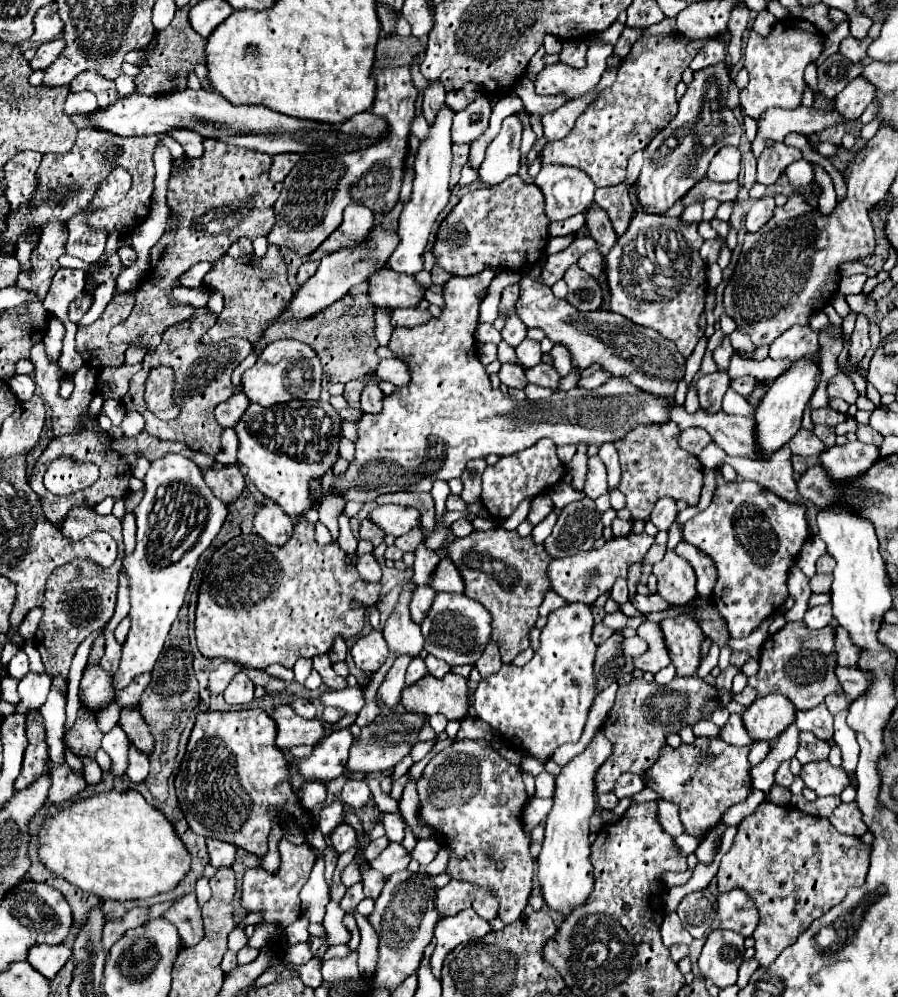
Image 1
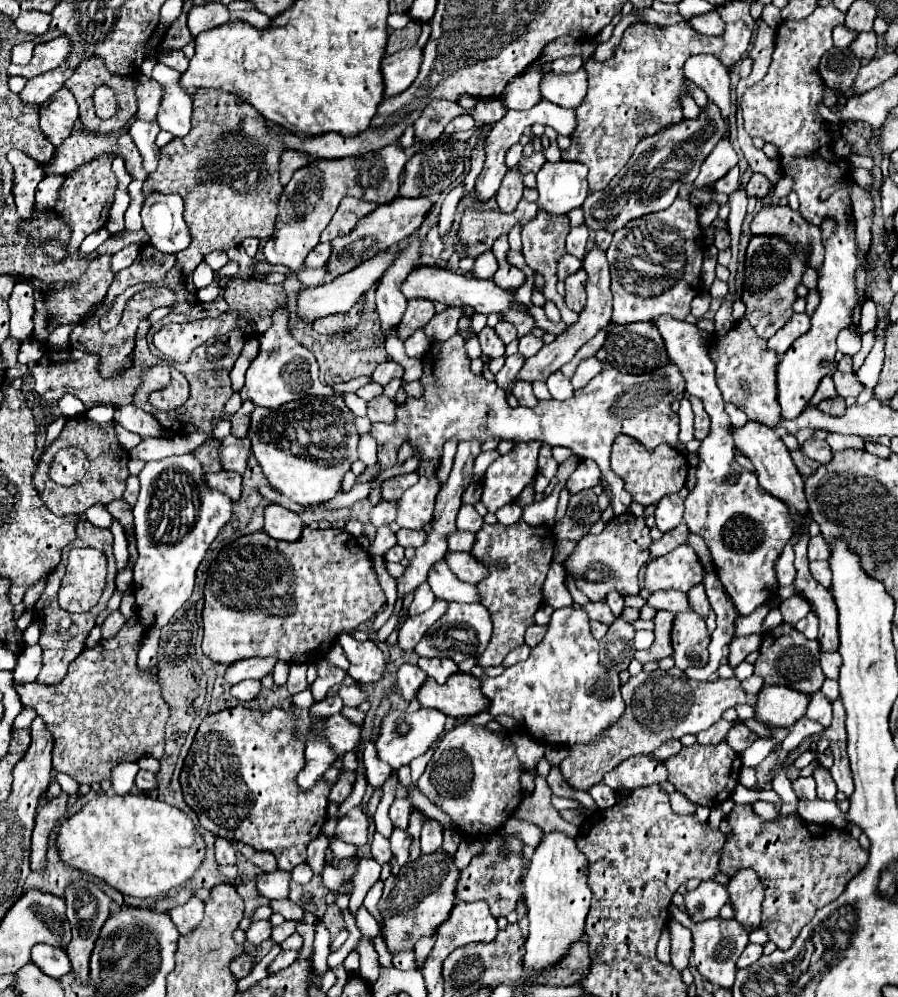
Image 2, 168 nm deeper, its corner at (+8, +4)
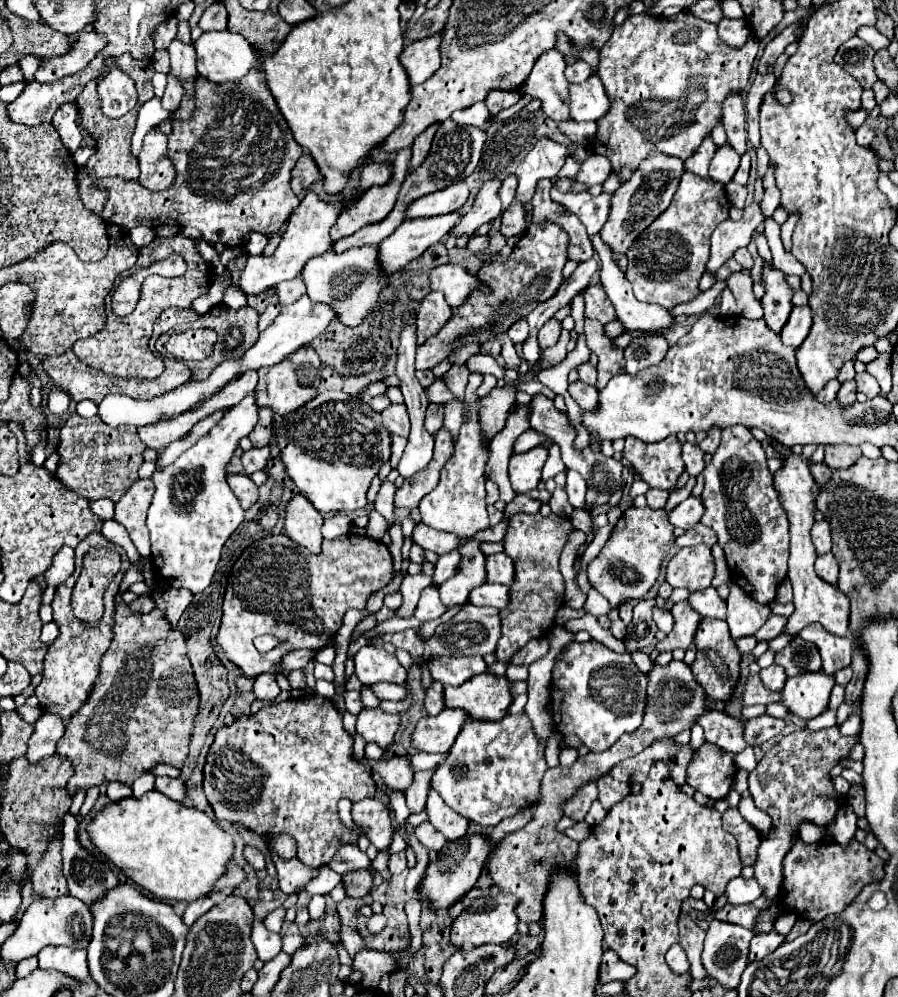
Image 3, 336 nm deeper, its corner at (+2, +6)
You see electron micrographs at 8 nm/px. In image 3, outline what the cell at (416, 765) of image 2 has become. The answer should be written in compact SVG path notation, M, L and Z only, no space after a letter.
M430 787L428 793L428 803L426 803L426 811L428 811L428 821L436 827L436 831L440 831L448 841L460 839L466 835L470 821L464 819L462 815L458 815L456 811L452 811L444 799L440 799L440 795Z

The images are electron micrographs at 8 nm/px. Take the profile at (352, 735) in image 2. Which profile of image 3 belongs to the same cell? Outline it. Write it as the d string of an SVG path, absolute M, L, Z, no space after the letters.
M378 707L376 709L364 709L358 713L356 721L356 733L364 737L366 743L376 743L382 749L392 743L392 737L398 729L398 715L386 715Z

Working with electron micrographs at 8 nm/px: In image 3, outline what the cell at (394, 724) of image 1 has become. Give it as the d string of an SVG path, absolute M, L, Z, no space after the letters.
M446 707L436 717L422 717L410 735L410 743L424 753L448 753L466 721L466 711Z

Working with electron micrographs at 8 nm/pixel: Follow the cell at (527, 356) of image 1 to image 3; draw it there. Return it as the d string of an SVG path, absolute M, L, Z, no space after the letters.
M550 319L540 331L538 331L538 343L540 343L540 349L548 349L548 347L554 347L558 343L558 337L560 337L560 321L556 319Z

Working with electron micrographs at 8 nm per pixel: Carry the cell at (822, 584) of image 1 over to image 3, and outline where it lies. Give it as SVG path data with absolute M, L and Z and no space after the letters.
M826 553L826 555L816 559L816 573L824 581L828 581L830 585L836 585L836 581L838 581L838 563L836 563L832 553Z

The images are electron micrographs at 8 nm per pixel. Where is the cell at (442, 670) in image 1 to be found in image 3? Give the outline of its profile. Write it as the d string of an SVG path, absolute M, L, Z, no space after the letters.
M436 657L428 661L428 669L432 679L458 687L464 681L472 679L478 673L486 671L486 663L482 657Z

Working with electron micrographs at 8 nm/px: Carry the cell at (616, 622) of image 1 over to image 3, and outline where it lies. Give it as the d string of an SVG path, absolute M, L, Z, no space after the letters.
M656 607L656 611L654 611L654 619L656 619L656 625L658 625L658 629L660 629L660 631L668 633L668 631L672 629L674 619L672 619L672 615L670 615L668 611L662 611L660 607Z

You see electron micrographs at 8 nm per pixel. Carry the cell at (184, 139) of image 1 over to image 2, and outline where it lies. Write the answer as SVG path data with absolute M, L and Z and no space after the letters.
M158 63L152 71L152 77L160 83L164 91L158 117L156 117L160 129L172 133L174 137L186 137L192 119L192 97L180 85L182 73Z

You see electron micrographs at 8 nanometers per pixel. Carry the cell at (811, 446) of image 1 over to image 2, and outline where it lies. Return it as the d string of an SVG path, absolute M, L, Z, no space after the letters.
M808 439L802 447L802 453L818 463L828 463L832 459L832 449L826 441L818 441L818 439Z

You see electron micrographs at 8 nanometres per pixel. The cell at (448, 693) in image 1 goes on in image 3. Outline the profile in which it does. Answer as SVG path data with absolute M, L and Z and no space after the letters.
M484 673L474 675L460 687L444 687L444 703L446 707L468 711L472 719L490 717L498 721L508 713L512 695L506 677Z

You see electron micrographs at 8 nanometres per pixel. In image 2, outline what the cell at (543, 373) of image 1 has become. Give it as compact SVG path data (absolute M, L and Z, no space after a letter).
M558 371L558 373L552 373L552 375L548 377L546 385L548 385L552 397L558 399L558 401L566 401L566 399L570 399L570 397L574 395L574 387L572 387L570 379L566 379L560 371Z

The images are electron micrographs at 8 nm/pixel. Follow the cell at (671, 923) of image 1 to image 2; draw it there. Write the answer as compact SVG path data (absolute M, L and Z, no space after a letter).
M668 929L662 931L662 937L658 941L658 961L670 963L670 933L668 933Z

